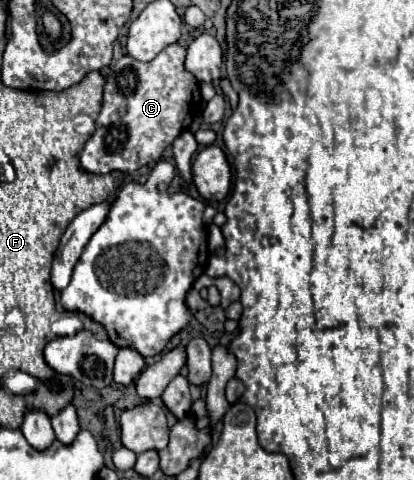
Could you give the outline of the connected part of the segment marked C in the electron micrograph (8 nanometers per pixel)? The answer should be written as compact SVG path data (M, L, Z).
M178 43L162 49L152 61L142 63L130 55L118 59L106 77L102 111L96 131L84 145L80 163L90 173L136 171L156 163L164 149L186 131L202 109L200 87L192 73L184 69L186 49Z

